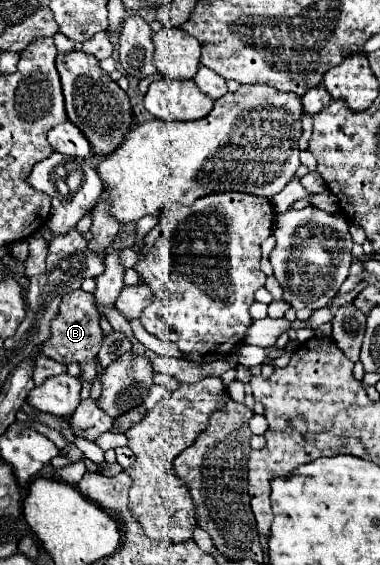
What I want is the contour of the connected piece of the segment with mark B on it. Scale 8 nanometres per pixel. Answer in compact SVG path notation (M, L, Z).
M77 289L63 297L59 317L53 319L53 335L51 335L49 343L45 343L45 347L41 347L41 353L63 365L79 363L81 373L77 375L77 379L81 383L85 383L85 381L93 383L95 375L97 375L95 357L97 357L97 347L101 347L101 339L103 339L103 331L99 327L99 311L95 307L95 299L91 293Z

